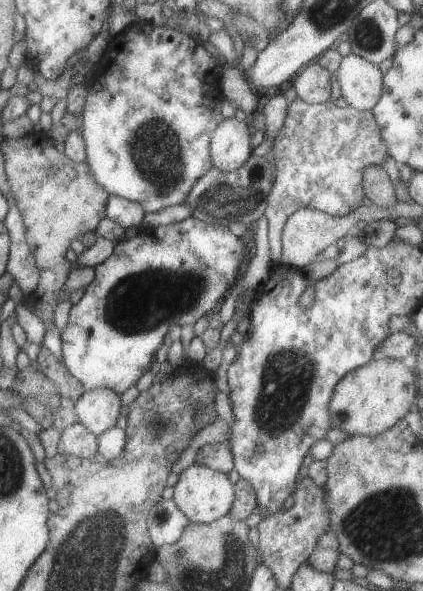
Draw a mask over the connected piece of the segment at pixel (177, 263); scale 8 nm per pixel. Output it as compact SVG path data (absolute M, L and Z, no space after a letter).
M187 217L178 223L171 223L170 225L159 226L151 229L151 233L139 233L133 239L122 238L117 241L114 248L114 253L100 265L97 265L95 270L95 277L87 288L85 293L75 305L70 307L69 319L65 323L65 327L60 331L62 365L71 373L71 376L83 385L84 390L93 390L97 388L111 389L113 393L121 394L127 387L135 385L137 379L146 373L152 363L156 359L156 352L162 345L164 336L169 331L169 328L176 324L194 325L196 321L202 316L209 317L210 309L215 307L215 303L220 297L225 297L225 294L230 290L233 284L239 278L238 271L241 261L243 261L243 253L245 253L245 238L237 238L232 235L227 226L218 225L216 223L204 223L199 219Z

